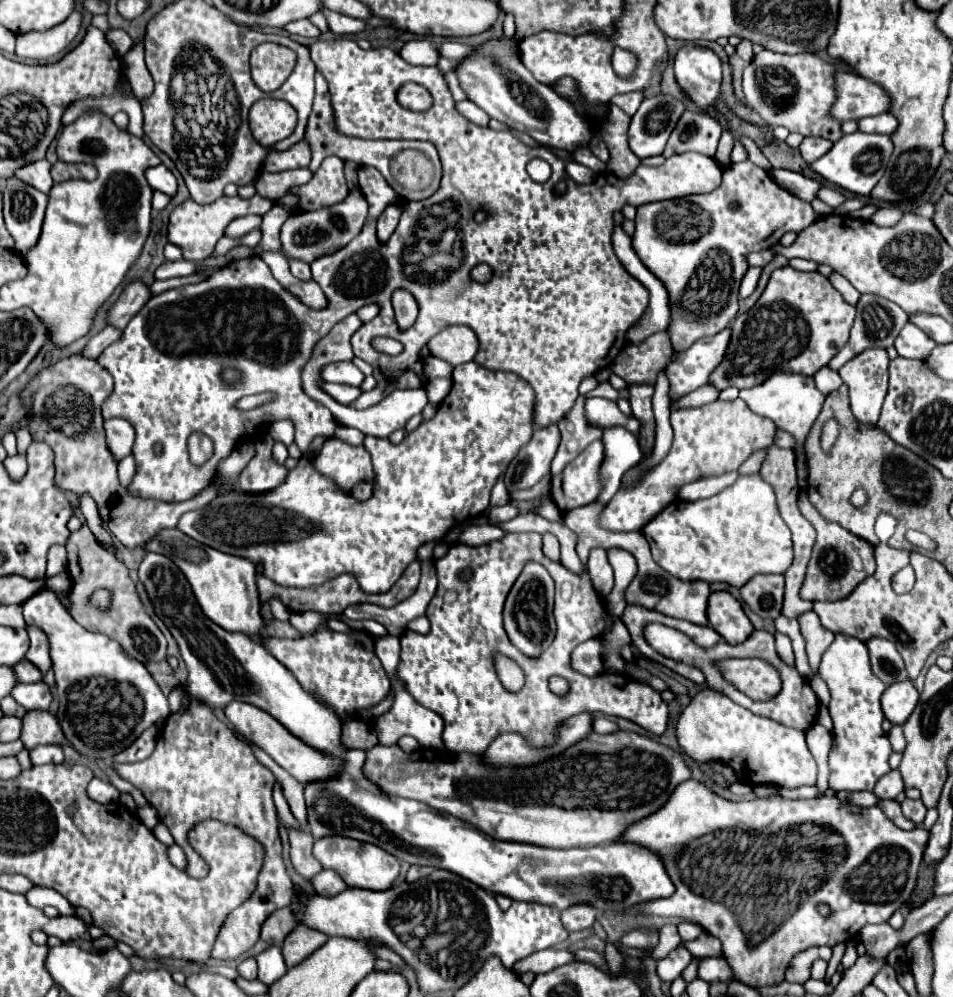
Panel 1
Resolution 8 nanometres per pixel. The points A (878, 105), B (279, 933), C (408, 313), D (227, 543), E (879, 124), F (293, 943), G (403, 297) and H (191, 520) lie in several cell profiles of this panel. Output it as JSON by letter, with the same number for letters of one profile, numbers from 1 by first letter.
{"A":1,"B":2,"C":3,"D":4,"E":5,"F":6,"G":3,"H":4}

